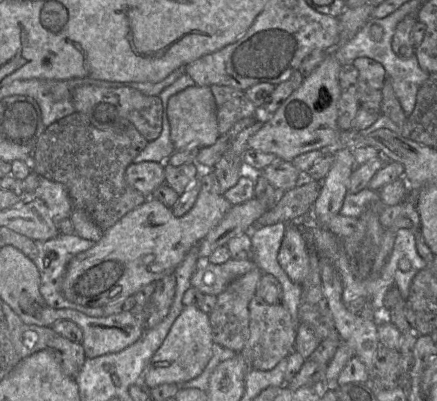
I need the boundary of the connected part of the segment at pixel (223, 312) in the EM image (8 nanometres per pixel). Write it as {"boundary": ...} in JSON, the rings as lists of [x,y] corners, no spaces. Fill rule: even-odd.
{"boundary":[[[255,267],[246,274],[233,280],[223,292],[217,296],[217,303],[209,314],[213,342],[238,353],[249,339],[249,302],[256,295],[259,280],[264,273]]]}

